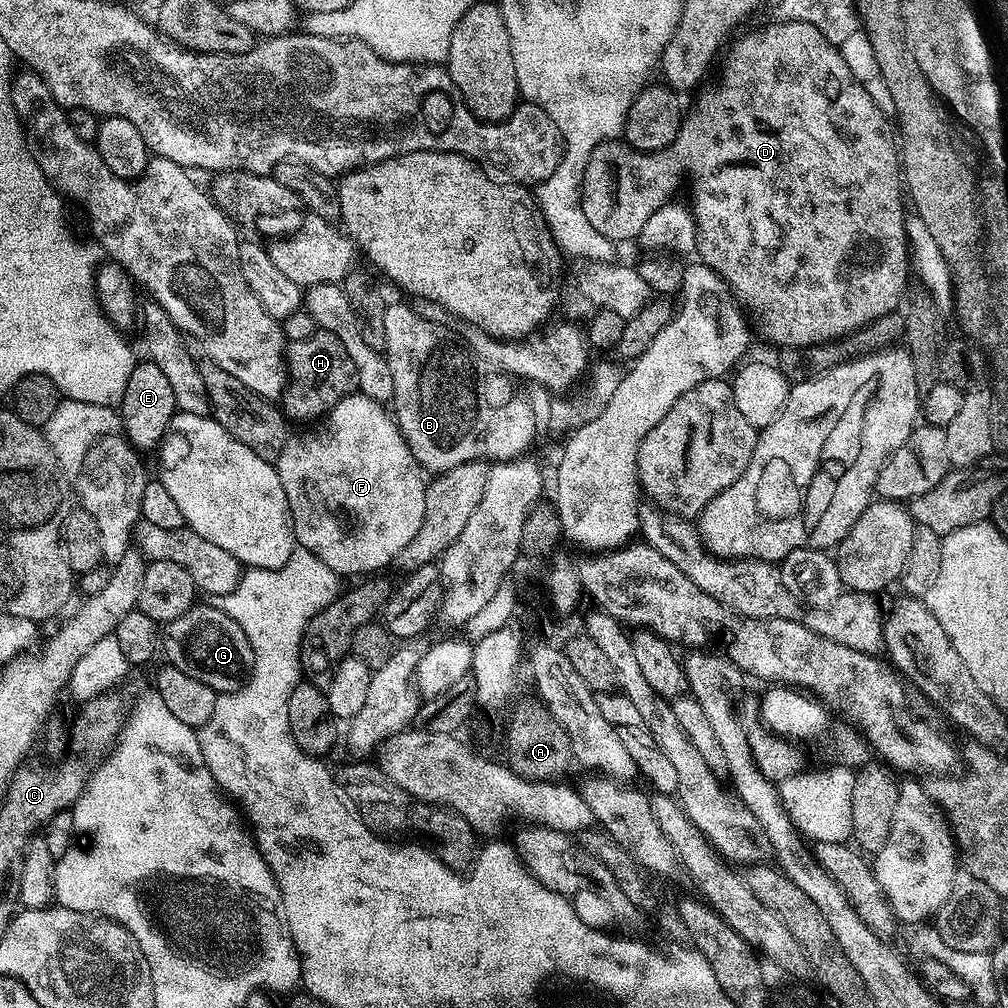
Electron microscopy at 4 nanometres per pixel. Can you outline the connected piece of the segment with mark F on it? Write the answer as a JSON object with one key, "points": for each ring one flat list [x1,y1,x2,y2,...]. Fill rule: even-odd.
{"points":[[359,394,343,396,328,413,326,423,328,425,318,429,317,432,304,432,301,436,289,435,282,454,274,461,276,473,282,482,282,490,286,490,286,502,292,515,292,534,295,543,301,548,310,550,319,560,326,562,326,566,330,566,332,572,341,577,356,575,359,577,361,574,379,573,387,564,391,565,395,561,396,555,406,546,406,542,410,542,410,538,414,538,414,534,418,534,418,526,422,526,422,518,426,514,426,498,424,497,426,480,420,477,421,469,418,467,416,459,413,458,408,443,404,441,404,435,400,433,395,419,390,415,389,409,377,403,376,400]]}

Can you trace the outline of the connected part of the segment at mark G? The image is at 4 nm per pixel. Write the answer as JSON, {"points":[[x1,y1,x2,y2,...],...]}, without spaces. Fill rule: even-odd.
{"points":[[203,602,197,603,188,611,185,616,172,620,166,625,162,632,162,652,168,655,167,660,171,667,182,670,182,674,190,674,190,678,195,678,197,682,202,682,210,686,217,694,225,692,236,692,244,684,248,683,252,667,254,666,254,650,238,622,224,613,223,608,213,606]]}

